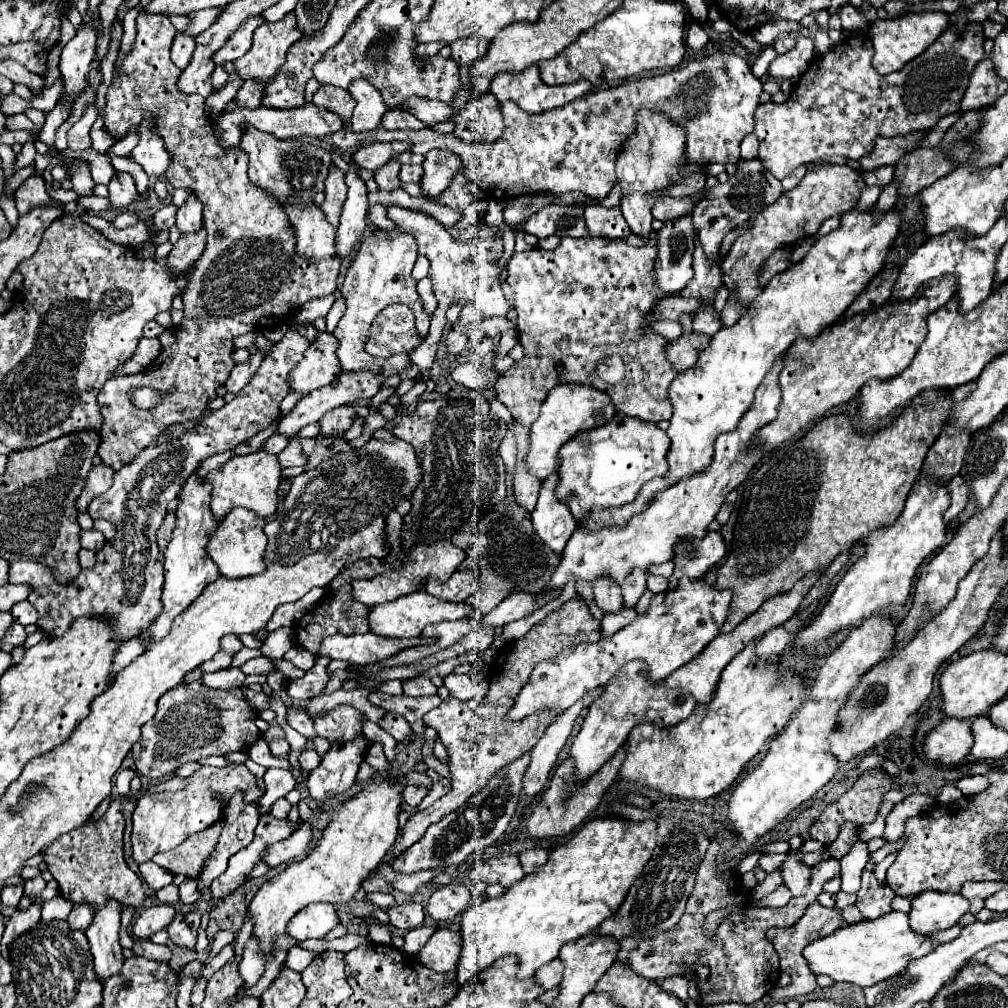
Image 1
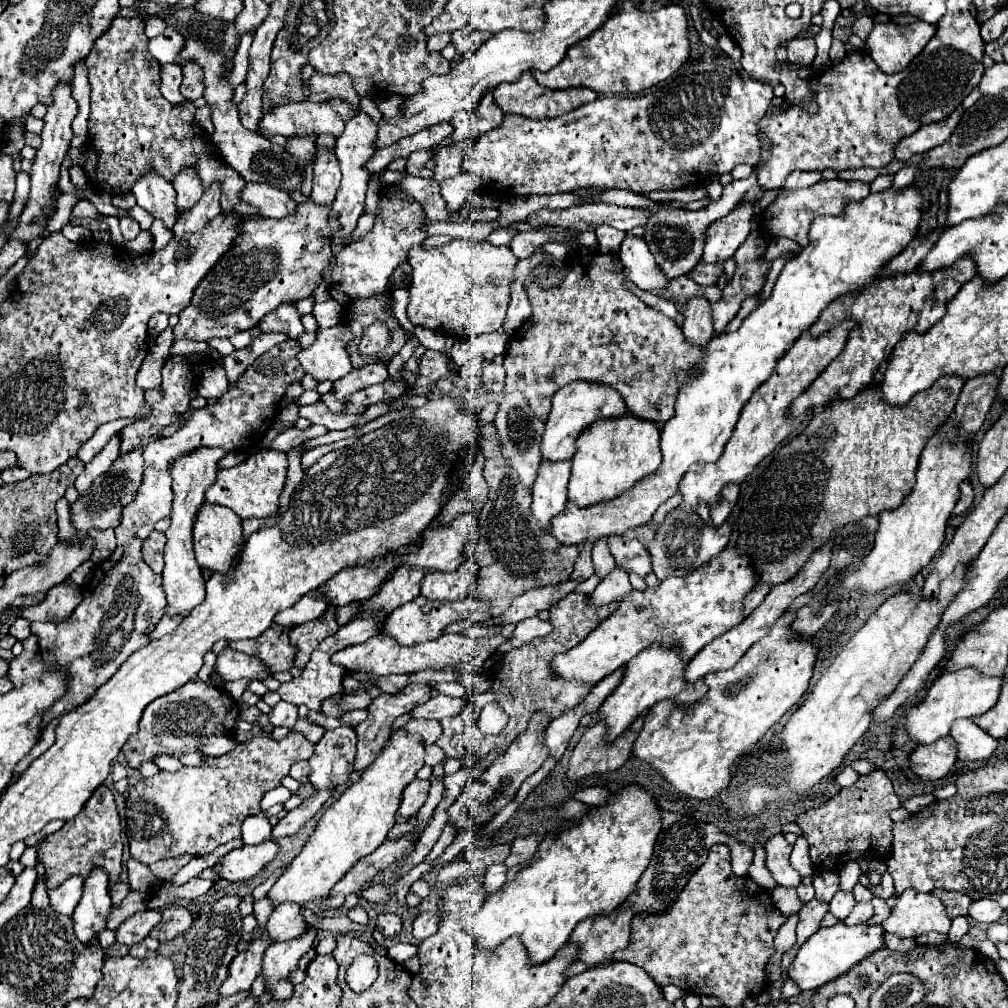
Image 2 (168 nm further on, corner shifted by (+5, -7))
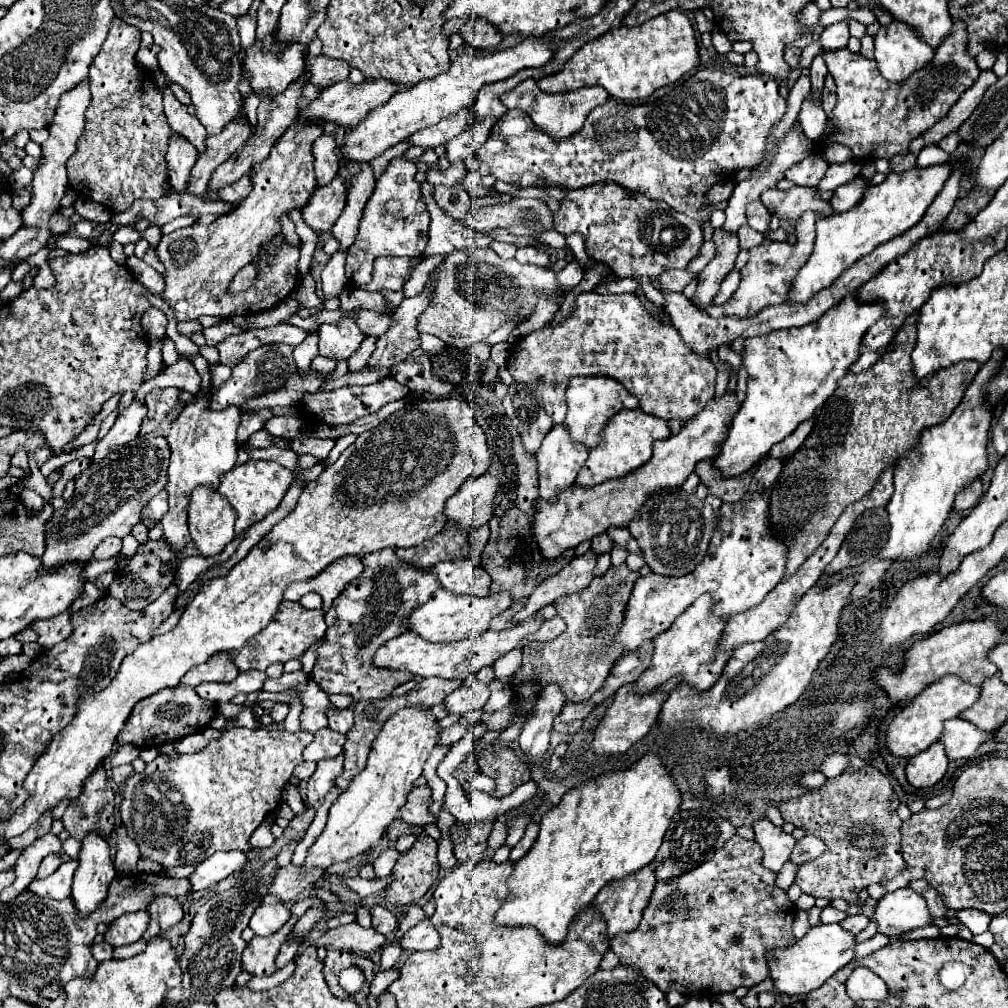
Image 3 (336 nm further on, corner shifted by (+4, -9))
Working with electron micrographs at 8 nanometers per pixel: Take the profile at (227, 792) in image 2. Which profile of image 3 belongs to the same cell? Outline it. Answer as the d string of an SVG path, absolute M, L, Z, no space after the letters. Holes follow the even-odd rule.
M230 728L218 740L194 754L178 754L176 758L158 754L144 772L132 774L124 786L124 800L120 806L122 824L126 824L130 838L138 844L140 854L148 860L158 862L164 868L200 864L218 850L240 850L250 852L250 836L258 824L272 814L282 802L282 788L292 776L294 768L304 762L302 752L312 740L306 732L286 732L278 728ZM166 788L180 792L182 802L170 804L166 800Z

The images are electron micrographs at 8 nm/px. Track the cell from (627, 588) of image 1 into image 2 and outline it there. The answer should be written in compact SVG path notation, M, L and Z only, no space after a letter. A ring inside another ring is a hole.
M627 532L623 536L609 536L607 538L611 554L617 562L619 570L625 572L635 572L637 576L645 578L651 574L651 554L645 550L641 542L635 540L633 532Z

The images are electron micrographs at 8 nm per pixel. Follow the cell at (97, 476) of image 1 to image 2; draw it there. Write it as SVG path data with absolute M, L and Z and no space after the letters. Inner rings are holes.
M113 436L109 444L91 460L85 464L85 470L79 474L75 488L79 494L85 494L97 478L105 478L113 466L113 462L119 458L119 438Z

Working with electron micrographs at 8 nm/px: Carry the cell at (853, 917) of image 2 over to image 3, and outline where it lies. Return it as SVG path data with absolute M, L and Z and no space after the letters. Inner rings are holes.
M856 914L856 916L848 916L848 918L844 918L844 920L840 922L840 926L842 926L846 932L850 932L850 934L858 934L858 932L862 932L862 930L868 926L868 922L870 922L868 916L864 916L864 914Z

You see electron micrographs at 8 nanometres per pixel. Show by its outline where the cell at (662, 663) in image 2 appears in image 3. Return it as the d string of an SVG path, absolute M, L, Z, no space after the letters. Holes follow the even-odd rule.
M702 594L686 612L674 620L674 624L662 632L662 636L654 638L654 656L648 670L638 678L636 692L644 694L676 674L682 674L684 682L694 686L696 690L708 690L720 678L726 662L732 658L732 652L718 652L718 642L722 638L726 620L712 614L712 596Z

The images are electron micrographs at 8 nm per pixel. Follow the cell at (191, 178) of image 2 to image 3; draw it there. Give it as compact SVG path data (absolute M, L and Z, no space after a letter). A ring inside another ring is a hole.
M174 136L168 142L166 162L170 170L170 184L176 192L186 190L186 178L190 176L190 168L196 162L196 148L182 136Z

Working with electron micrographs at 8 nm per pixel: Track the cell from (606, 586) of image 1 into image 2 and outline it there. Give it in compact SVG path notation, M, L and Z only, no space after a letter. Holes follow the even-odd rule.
M603 538L599 542L595 542L595 546L593 546L593 568L595 568L595 576L599 576L599 580L605 578L615 568L613 556L609 554L609 546Z

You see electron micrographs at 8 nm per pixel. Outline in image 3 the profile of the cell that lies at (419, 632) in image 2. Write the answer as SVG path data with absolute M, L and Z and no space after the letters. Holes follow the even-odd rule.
M440 588L432 594L432 598L426 604L418 606L410 614L410 630L418 632L428 642L456 642L456 640L474 638L484 634L490 626L490 620L502 614L506 608L510 608L510 604L512 604L512 596L508 592L498 592L498 594L478 598L478 596L452 594Z

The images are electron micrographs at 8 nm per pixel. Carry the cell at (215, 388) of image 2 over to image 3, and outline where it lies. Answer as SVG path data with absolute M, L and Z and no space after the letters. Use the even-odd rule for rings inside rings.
M212 366L210 368L210 374L214 376L214 380L212 380L212 384L214 384L214 388L218 388L222 382L226 382L228 378L230 378L230 374L232 374L232 368L226 368L226 366Z

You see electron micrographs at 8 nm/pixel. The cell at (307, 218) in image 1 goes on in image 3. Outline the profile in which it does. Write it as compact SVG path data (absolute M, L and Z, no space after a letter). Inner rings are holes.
M246 176L246 178L242 178L242 180L234 182L234 184L228 184L226 188L218 190L220 200L230 202L230 204L244 200L248 194L250 194L250 176Z

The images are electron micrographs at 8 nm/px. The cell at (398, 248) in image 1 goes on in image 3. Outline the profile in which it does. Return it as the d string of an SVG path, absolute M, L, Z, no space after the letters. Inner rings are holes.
M404 156L388 162L382 176L376 180L376 188L368 198L358 234L354 244L346 254L346 276L350 284L368 284L372 280L372 264L380 256L422 256L428 244L428 224L430 216L426 212L426 202L420 192L420 184L414 180L418 168Z

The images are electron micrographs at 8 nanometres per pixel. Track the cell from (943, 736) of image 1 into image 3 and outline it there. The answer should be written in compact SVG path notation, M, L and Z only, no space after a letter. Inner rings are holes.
M934 742L928 750L910 758L906 764L906 778L914 788L934 786L948 768L948 758L940 742Z

